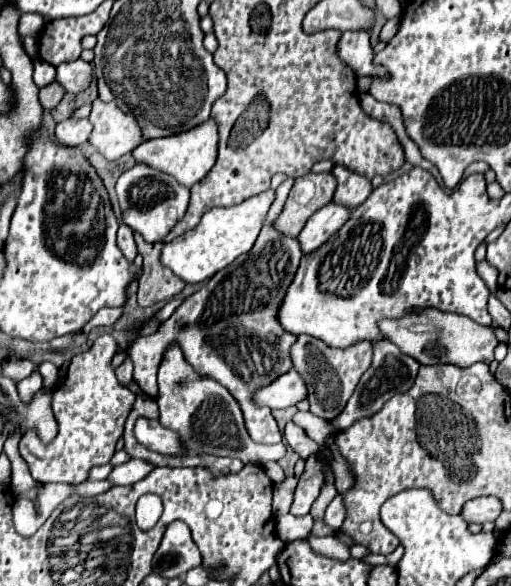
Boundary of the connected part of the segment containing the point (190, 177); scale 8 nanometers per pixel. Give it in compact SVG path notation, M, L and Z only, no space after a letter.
M209 119L191 131L171 135L171 137L163 137L163 139L143 141L131 153L133 153L137 163L151 165L153 169L159 169L163 173L173 175L179 181L179 185L191 187L209 173L209 169L213 167L213 163L217 159L217 125L213 123L213 119Z

